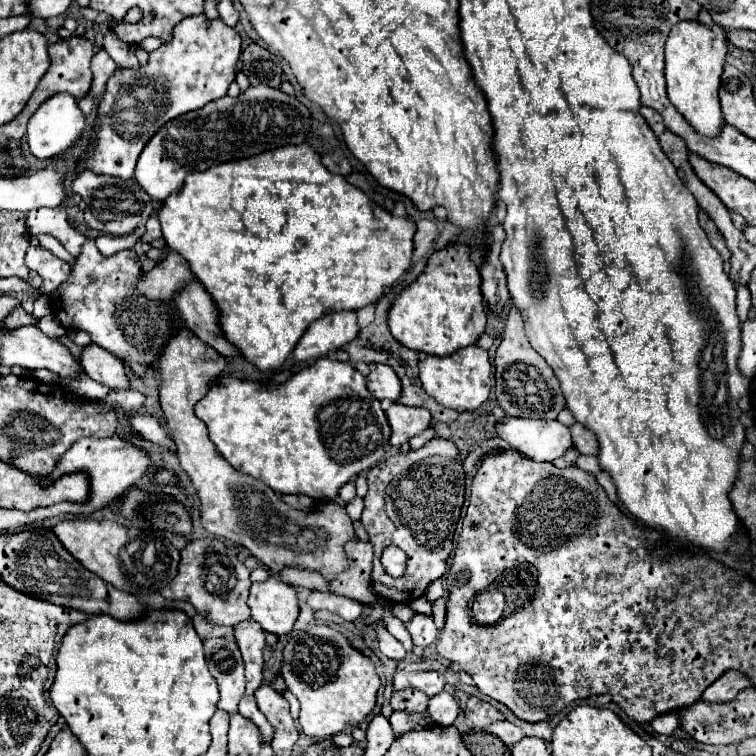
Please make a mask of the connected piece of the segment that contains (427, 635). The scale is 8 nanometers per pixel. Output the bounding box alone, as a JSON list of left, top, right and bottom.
[406,613,438,649]

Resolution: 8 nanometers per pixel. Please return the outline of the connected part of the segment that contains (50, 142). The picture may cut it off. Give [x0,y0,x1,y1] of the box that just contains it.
[30,95,86,159]

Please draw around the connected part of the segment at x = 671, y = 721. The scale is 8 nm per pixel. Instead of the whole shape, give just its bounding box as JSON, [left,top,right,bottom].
[650,711,680,735]

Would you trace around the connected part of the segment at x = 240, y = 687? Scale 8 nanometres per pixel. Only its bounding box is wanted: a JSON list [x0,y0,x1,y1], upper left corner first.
[204,637,244,713]

